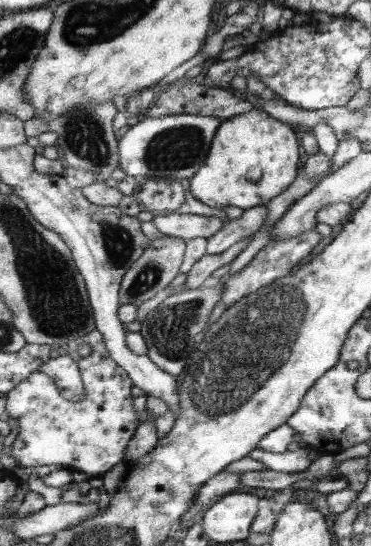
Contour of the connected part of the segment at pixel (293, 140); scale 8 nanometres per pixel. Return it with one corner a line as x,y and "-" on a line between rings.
256,108
224,120
214,136
205,165
188,180
190,191
196,199
215,209
236,206
242,210
250,210
252,207
267,206
268,201
279,196
300,177
298,175
300,147
294,130
290,129
289,124
282,123
281,120

